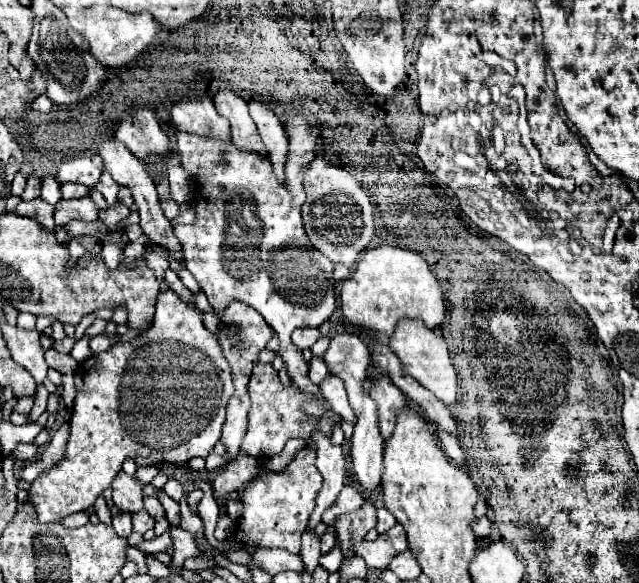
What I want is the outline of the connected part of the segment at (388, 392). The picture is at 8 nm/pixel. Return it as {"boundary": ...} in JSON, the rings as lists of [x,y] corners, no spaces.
{"boundary":[[[382,373],[382,377],[368,377],[368,379],[372,381],[370,395],[372,395],[372,399],[376,401],[376,407],[378,407],[380,431],[382,431],[382,437],[388,439],[392,435],[392,431],[394,431],[396,411],[406,405],[406,397],[390,381],[390,377],[386,377],[386,373]]]}

